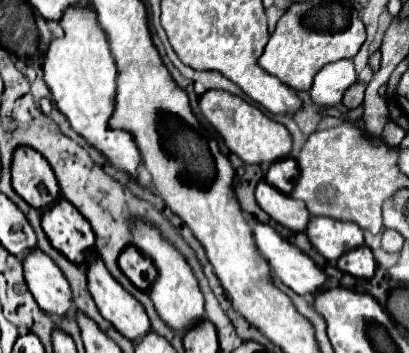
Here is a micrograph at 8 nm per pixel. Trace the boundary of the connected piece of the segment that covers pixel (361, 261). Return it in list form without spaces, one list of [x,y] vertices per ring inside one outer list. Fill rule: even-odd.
[[[360,246],[360,248],[354,248],[340,256],[338,268],[346,274],[360,278],[360,280],[370,280],[374,276],[376,262],[374,262],[372,250],[368,246]]]

